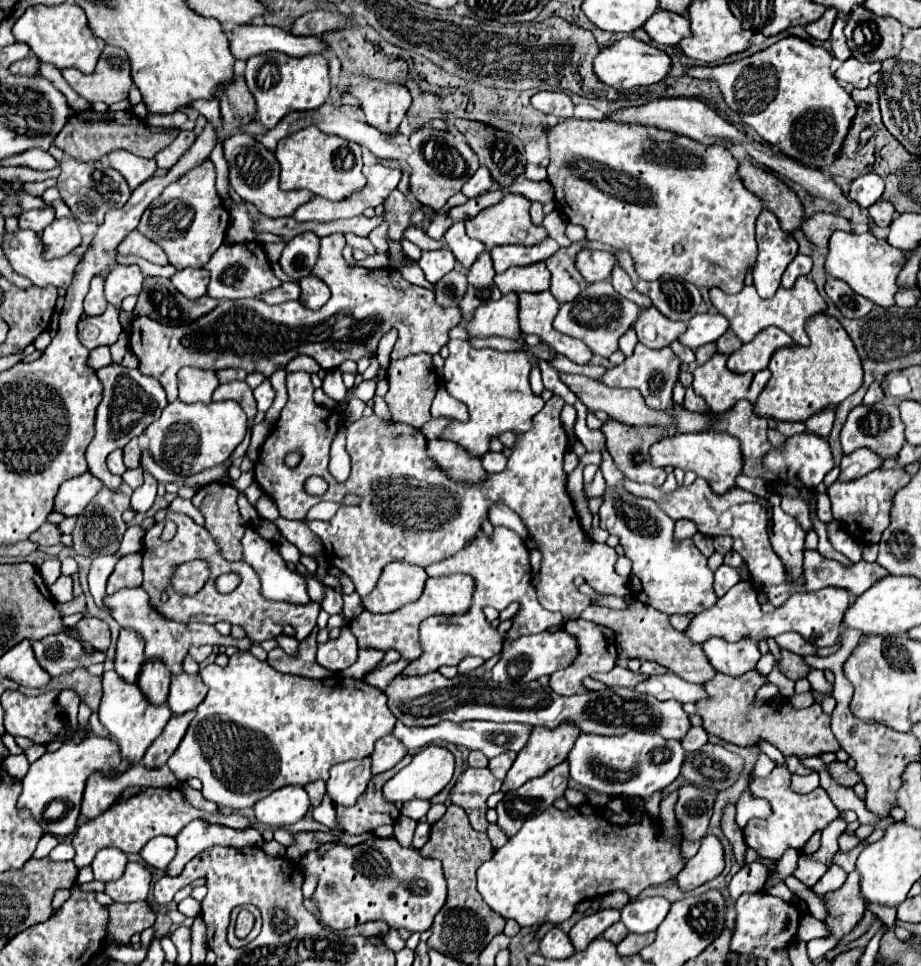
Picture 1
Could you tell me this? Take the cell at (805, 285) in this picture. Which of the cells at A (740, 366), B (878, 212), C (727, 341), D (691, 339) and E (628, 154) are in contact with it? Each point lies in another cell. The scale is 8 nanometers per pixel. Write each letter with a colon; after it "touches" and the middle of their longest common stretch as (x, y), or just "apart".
A: touches (777, 328)
B: apart
C: touches (737, 335)
D: touches (724, 316)
E: touches (727, 293)

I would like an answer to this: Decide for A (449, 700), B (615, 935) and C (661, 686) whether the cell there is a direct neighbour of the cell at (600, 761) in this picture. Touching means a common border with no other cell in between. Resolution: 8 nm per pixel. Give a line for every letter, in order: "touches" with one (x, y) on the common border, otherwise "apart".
A: touches (630, 730)
B: apart
C: apart

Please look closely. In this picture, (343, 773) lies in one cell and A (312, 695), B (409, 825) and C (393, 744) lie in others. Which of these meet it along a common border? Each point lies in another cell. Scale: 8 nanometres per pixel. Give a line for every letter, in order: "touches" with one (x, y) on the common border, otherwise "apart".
A: touches (345, 761)
B: apart
C: touches (371, 766)

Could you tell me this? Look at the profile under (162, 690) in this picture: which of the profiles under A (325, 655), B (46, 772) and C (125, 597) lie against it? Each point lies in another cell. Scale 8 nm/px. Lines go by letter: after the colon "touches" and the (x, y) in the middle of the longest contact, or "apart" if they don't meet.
A: apart
B: apart
C: touches (162, 661)

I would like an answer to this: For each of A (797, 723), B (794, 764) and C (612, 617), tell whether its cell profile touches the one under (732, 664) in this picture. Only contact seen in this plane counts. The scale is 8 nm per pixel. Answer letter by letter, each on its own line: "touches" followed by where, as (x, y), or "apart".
A: touches (734, 676)
B: apart
C: touches (707, 659)

